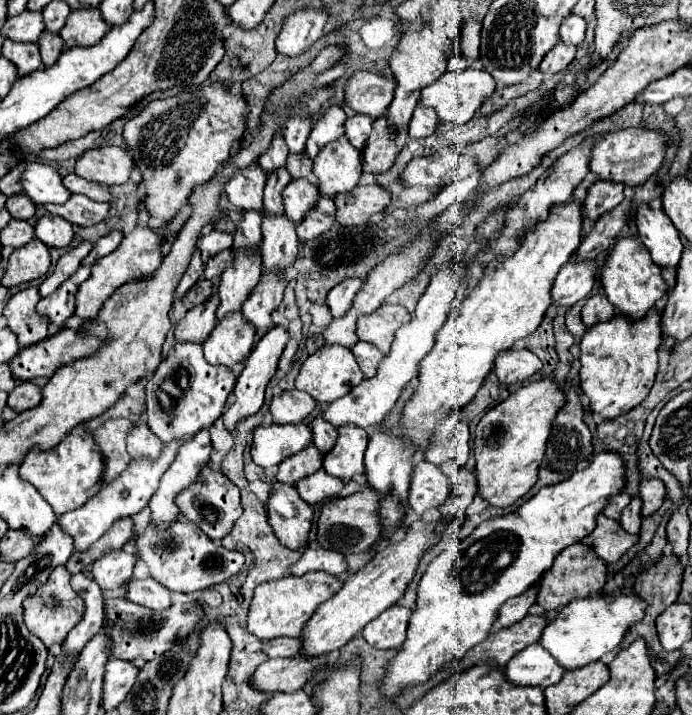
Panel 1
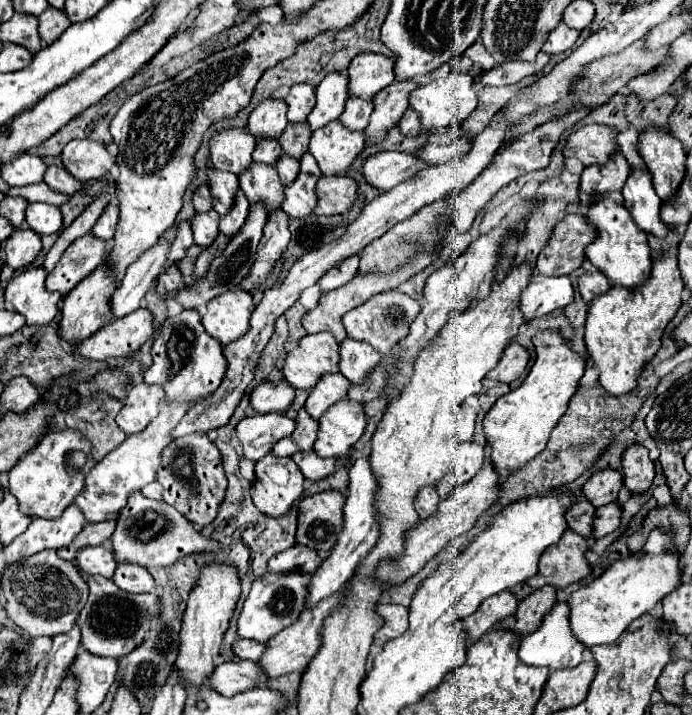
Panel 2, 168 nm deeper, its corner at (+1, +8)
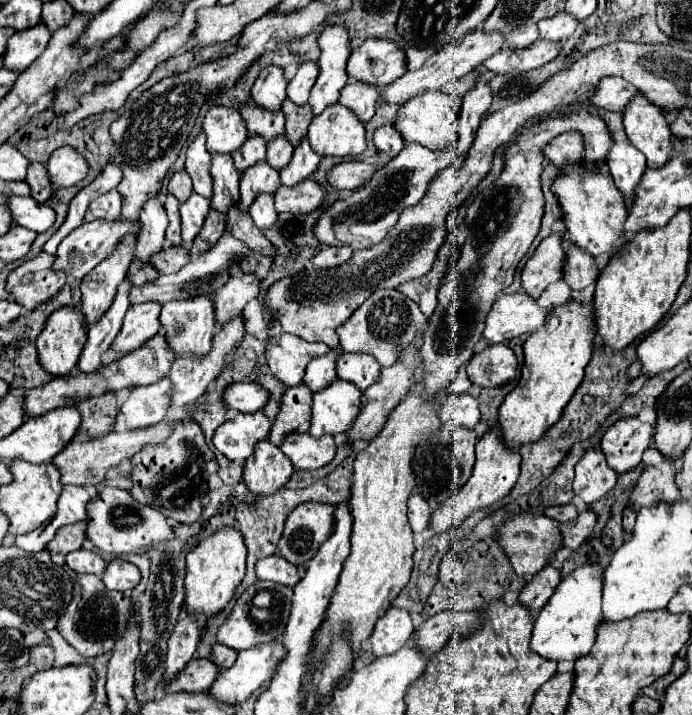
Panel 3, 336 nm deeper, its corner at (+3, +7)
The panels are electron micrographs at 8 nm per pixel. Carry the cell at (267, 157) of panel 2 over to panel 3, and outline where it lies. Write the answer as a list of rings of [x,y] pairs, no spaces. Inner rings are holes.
[[[251,101],[241,111],[241,117],[245,119],[249,133],[263,137],[267,143],[277,139],[285,131],[283,129],[283,125],[285,125],[283,113],[265,113],[265,111],[257,109],[257,105],[253,105]]]

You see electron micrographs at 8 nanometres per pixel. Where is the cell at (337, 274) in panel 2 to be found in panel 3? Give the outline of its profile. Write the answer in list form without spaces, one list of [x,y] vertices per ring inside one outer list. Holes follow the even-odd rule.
[[[327,247],[327,249],[321,249],[311,261],[315,269],[333,269],[347,263],[351,253],[353,249],[349,247]]]

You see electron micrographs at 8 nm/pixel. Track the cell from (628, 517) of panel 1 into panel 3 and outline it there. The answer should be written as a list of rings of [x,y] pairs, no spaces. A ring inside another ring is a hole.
[[[585,507],[585,509],[579,511],[577,521],[561,523],[561,533],[565,537],[565,547],[579,549],[579,545],[583,545],[591,537],[591,533],[597,525],[597,519],[599,519],[597,513],[593,513],[591,509]]]

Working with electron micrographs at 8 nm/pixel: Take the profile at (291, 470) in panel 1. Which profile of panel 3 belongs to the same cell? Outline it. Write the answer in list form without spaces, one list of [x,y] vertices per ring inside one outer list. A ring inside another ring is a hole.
[[[303,383],[293,389],[287,389],[281,403],[281,413],[273,423],[273,435],[269,435],[269,441],[279,447],[287,435],[307,433],[311,421],[303,419],[311,417],[311,403],[313,395],[309,393],[309,389],[305,389]]]

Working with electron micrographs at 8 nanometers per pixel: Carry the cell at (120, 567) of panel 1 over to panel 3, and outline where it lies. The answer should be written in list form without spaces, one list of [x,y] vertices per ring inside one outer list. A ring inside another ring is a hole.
[[[79,549],[67,555],[67,567],[75,573],[93,573],[97,577],[103,577],[107,563],[89,549]]]

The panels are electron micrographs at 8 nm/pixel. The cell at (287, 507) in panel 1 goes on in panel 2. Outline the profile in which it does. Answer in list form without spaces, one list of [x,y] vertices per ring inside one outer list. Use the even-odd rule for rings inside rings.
[[[263,456],[255,464],[255,482],[251,484],[253,504],[267,516],[283,516],[303,494],[305,478],[291,458]]]

